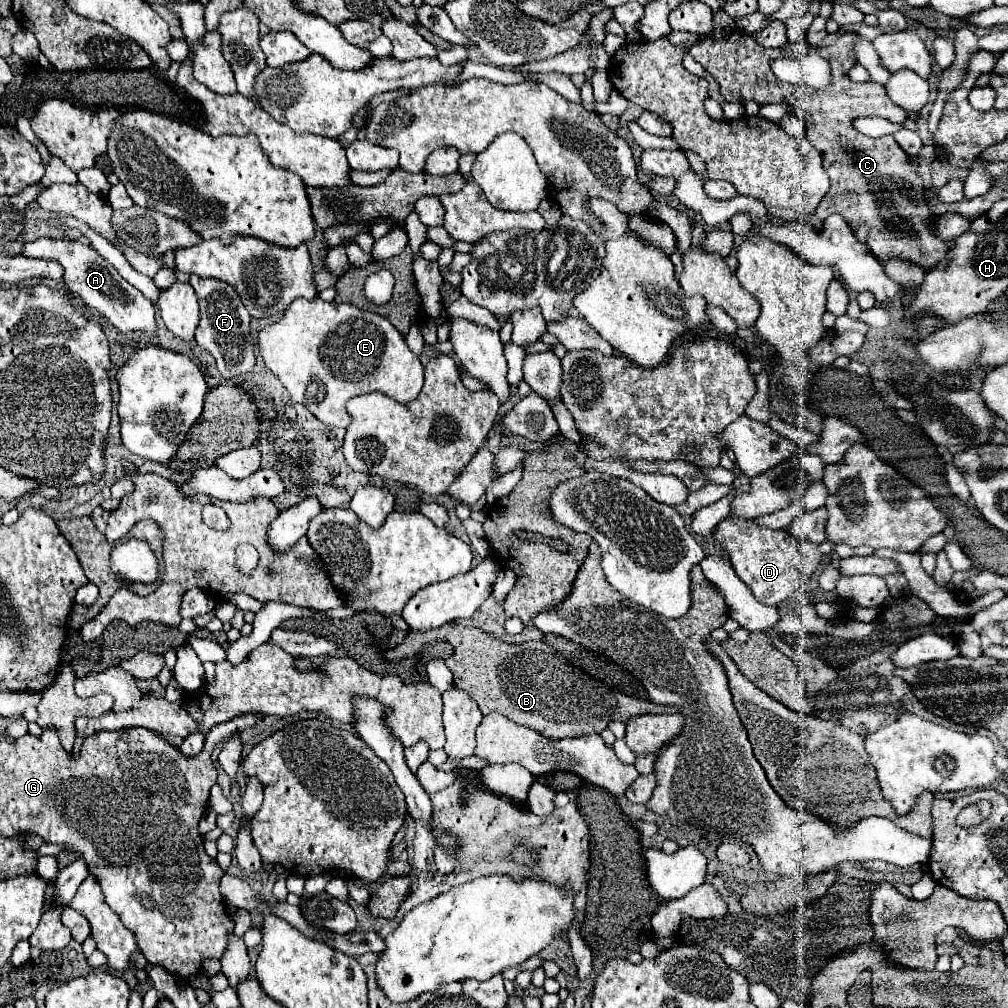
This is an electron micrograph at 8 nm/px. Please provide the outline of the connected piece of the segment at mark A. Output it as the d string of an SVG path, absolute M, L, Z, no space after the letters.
M39 238L35 242L27 242L23 252L29 258L43 258L55 260L63 268L63 282L65 286L79 294L83 302L97 312L101 312L115 328L121 332L149 332L155 336L155 306L147 300L135 286L131 286L107 260L103 260L91 244L83 244L79 240L65 240L65 238Z

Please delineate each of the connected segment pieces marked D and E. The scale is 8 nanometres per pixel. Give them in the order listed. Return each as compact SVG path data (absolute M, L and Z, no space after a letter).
M725 518L713 528L713 542L717 550L729 558L737 576L749 586L753 596L769 606L777 606L781 600L791 598L793 592L805 584L807 576L817 570L823 558L819 544L797 540L789 530L763 528L753 520Z
M299 298L275 324L259 330L257 348L291 398L335 428L349 426L345 402L353 396L381 392L395 402L409 402L423 386L423 366L405 344L403 334L387 318L351 304L337 306L321 298Z

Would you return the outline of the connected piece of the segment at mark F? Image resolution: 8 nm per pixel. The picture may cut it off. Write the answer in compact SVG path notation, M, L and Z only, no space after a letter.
M191 274L189 284L195 288L195 294L199 298L201 320L195 332L197 344L213 354L221 376L237 378L241 374L247 374L255 366L255 344L251 342L249 334L249 312L241 304L237 290L223 280L199 278L197 274Z

